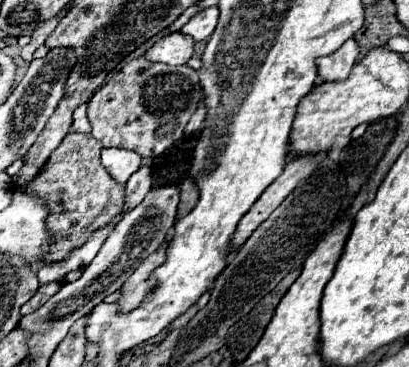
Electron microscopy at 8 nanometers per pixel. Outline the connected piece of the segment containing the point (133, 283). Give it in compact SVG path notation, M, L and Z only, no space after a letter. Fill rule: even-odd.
M169 239L159 245L157 251L153 251L137 269L135 273L125 281L125 285L121 287L121 297L119 301L119 313L131 313L133 309L137 309L145 297L149 297L155 291L157 279L153 277L153 271L165 263L167 259L167 247L169 247Z

